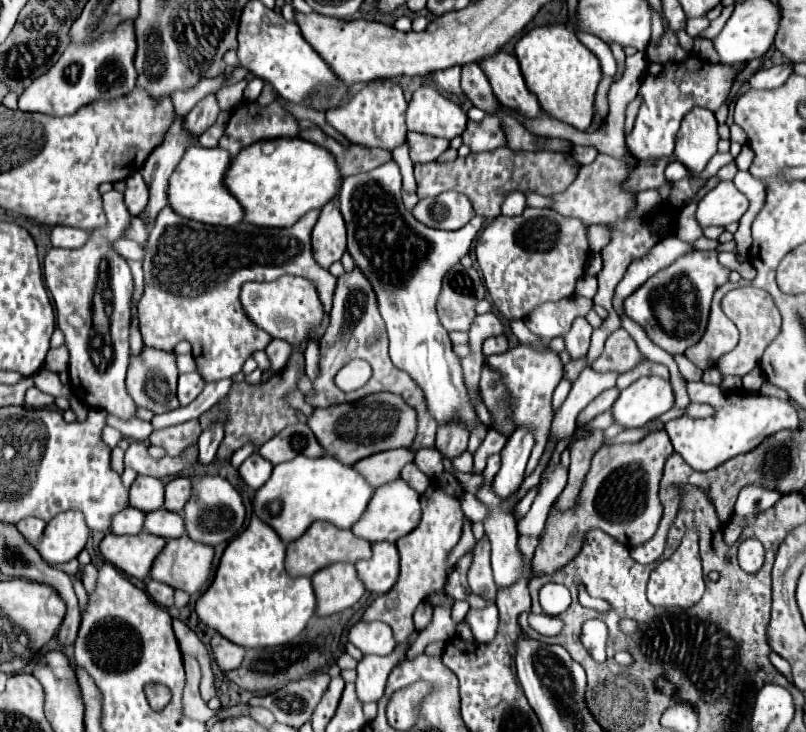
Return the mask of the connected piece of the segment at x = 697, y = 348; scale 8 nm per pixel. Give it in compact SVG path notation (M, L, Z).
M727 282L727 284L723 284L721 288L715 290L713 304L711 304L711 316L709 316L709 324L707 324L707 332L701 338L701 342L697 342L695 346L691 346L687 350L687 358L697 368L701 368L701 370L711 368L723 354L727 354L729 350L733 350L737 346L739 330L737 330L737 326L721 310L721 298L731 288L735 288L735 284Z

